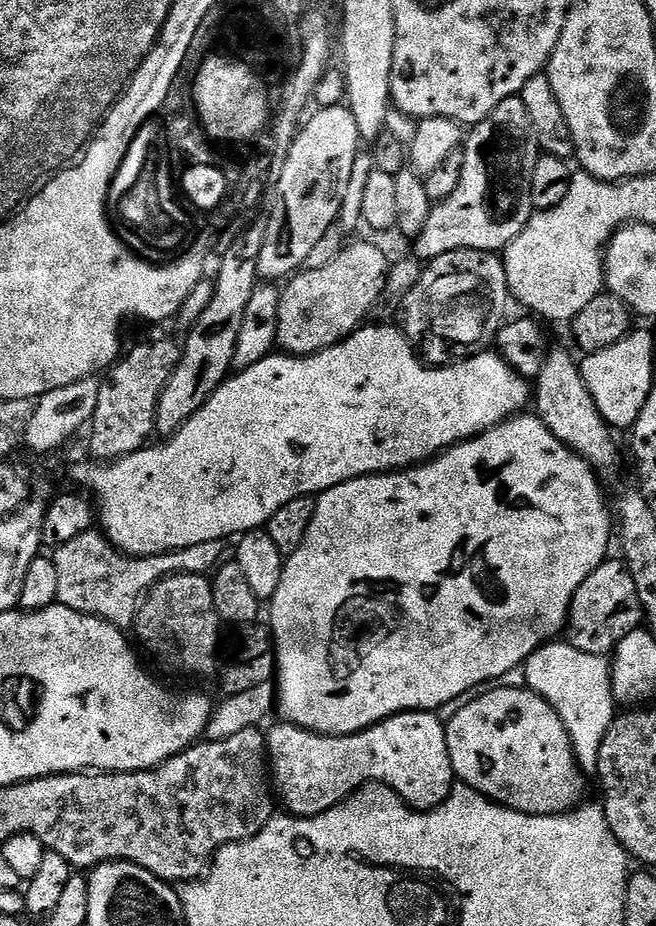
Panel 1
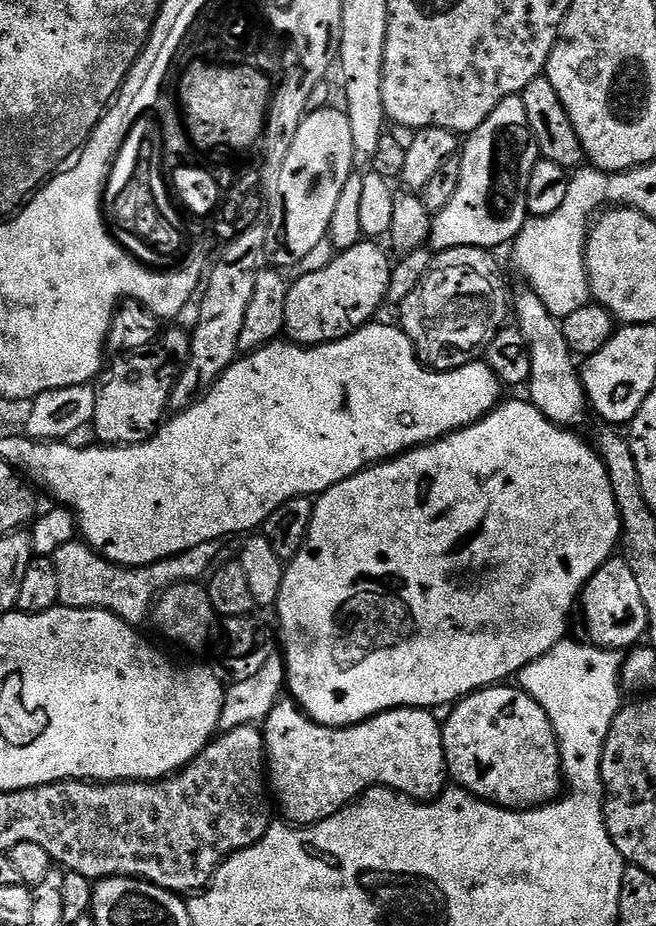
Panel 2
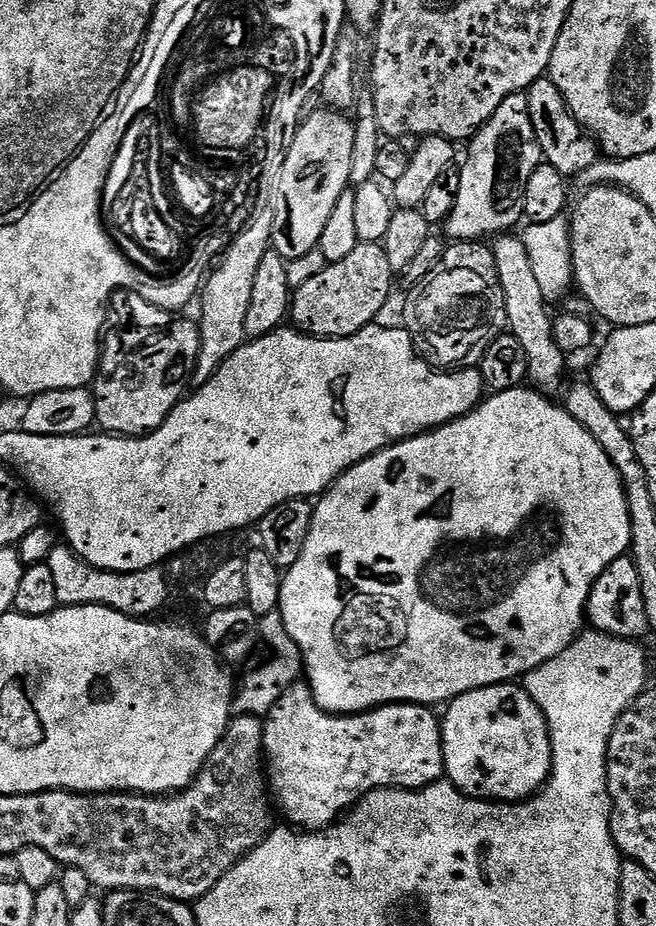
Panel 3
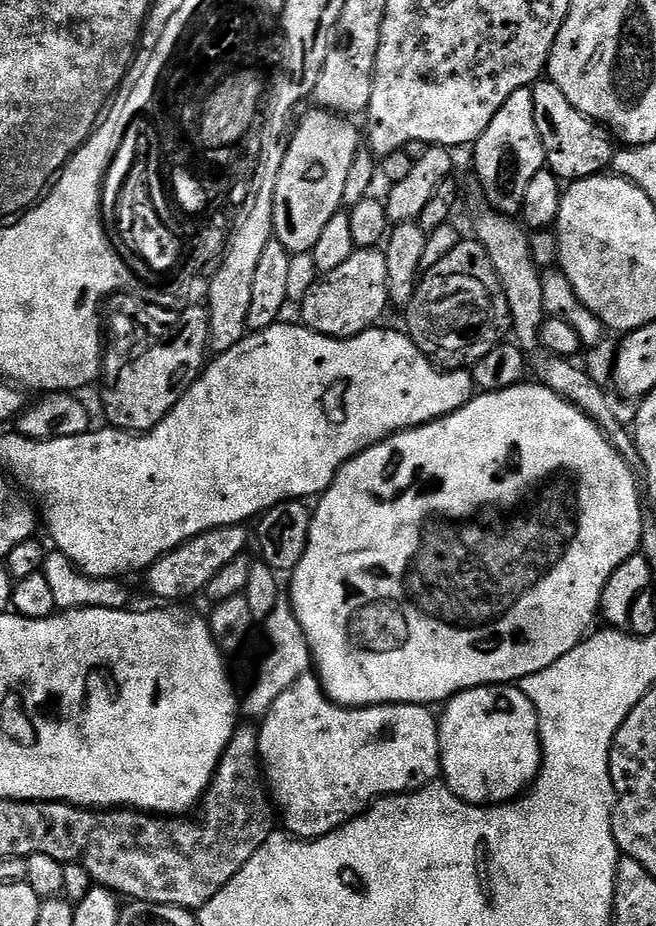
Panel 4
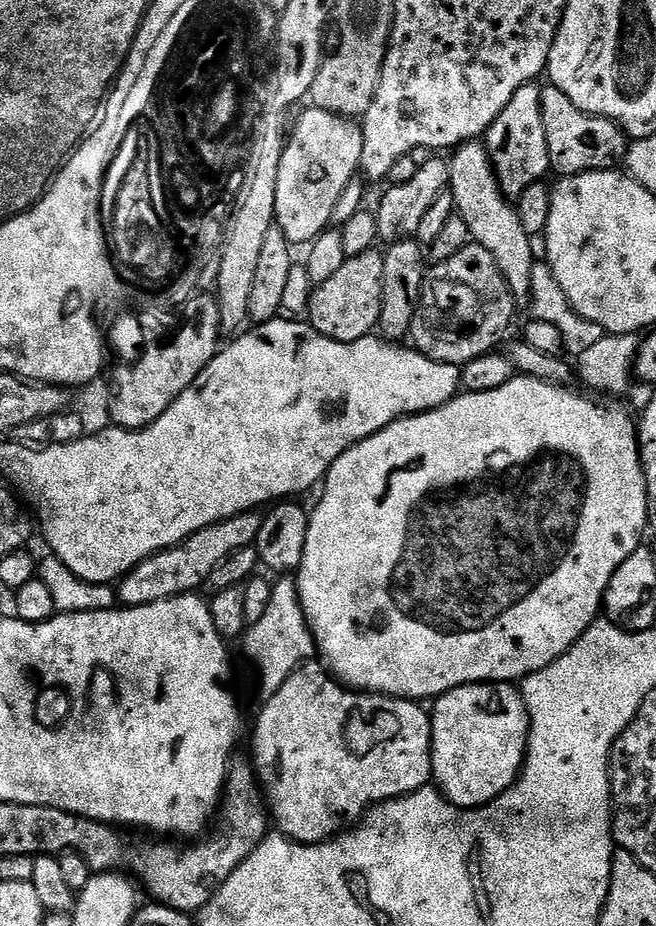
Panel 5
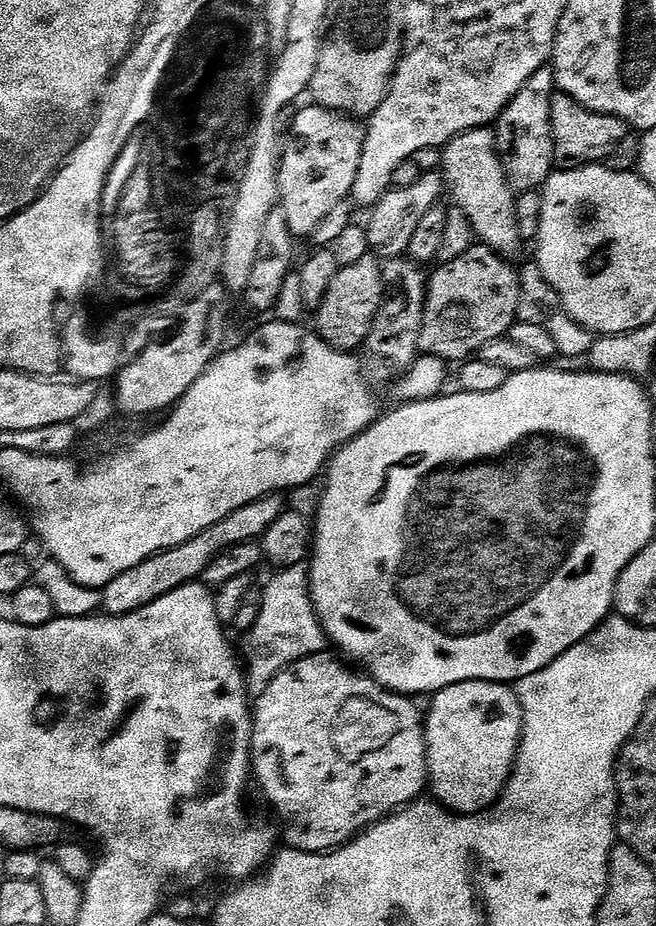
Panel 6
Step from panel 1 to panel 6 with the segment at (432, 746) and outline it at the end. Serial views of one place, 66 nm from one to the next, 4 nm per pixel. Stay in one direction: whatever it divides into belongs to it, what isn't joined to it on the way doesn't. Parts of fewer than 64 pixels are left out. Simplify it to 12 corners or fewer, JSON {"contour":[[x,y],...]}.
{"contour":[[325,650],[254,704],[250,768],[299,852],[429,787],[409,697]]}

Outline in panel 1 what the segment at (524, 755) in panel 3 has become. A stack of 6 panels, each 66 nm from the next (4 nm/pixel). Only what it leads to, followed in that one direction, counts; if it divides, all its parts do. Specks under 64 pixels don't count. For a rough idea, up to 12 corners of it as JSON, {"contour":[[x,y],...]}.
{"contour":[[492,686],[447,717],[456,780],[562,816],[586,773],[554,706]]}

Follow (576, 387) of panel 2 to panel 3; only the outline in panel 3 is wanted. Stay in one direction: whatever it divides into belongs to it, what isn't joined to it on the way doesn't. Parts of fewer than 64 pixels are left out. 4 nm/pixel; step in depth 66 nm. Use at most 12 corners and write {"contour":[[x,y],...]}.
{"contour":[[523,239],[491,241],[508,328],[526,349],[527,383],[553,394],[566,353],[554,342]]}

